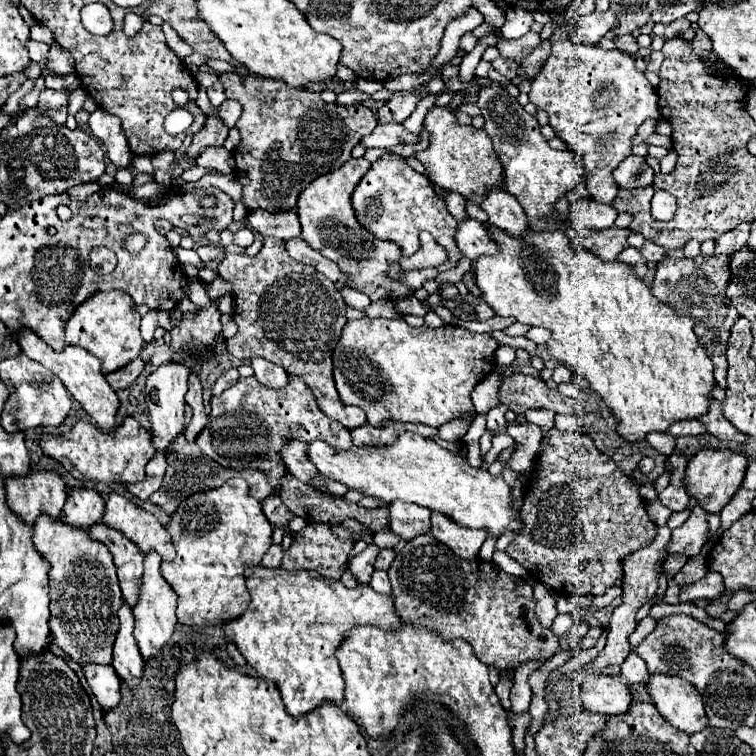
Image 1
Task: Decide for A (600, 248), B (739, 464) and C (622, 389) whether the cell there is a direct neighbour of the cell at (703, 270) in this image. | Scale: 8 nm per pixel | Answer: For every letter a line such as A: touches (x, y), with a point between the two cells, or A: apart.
A: apart
B: apart
C: touches (692, 329)

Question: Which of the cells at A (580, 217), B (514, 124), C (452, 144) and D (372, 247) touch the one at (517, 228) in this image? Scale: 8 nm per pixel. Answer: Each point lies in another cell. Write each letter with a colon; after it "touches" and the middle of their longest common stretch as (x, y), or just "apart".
A: apart
B: touches (518, 202)
C: touches (488, 190)
D: apart

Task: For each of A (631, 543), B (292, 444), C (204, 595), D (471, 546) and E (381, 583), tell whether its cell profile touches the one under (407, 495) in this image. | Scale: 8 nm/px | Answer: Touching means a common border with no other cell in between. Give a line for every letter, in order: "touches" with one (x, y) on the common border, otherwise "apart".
A: touches (520, 521)
B: touches (310, 460)
C: apart
D: touches (460, 524)
E: apart

